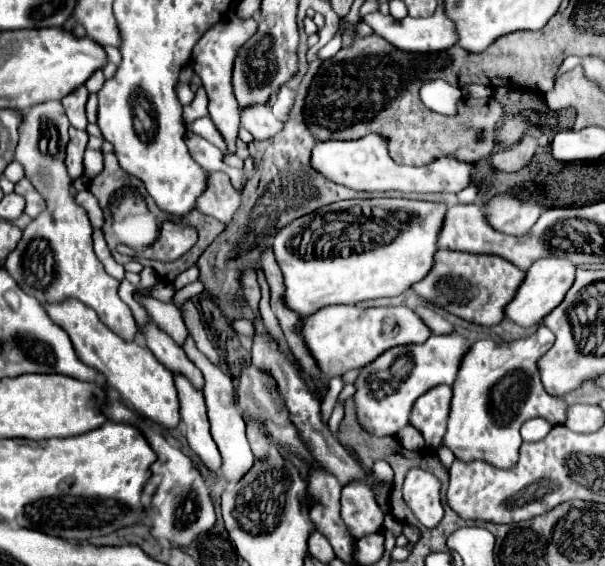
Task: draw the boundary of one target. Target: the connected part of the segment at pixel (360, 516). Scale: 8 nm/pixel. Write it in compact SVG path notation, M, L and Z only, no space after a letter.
M352 480L341 492L341 518L356 540L382 528L384 512L376 506L366 480Z

